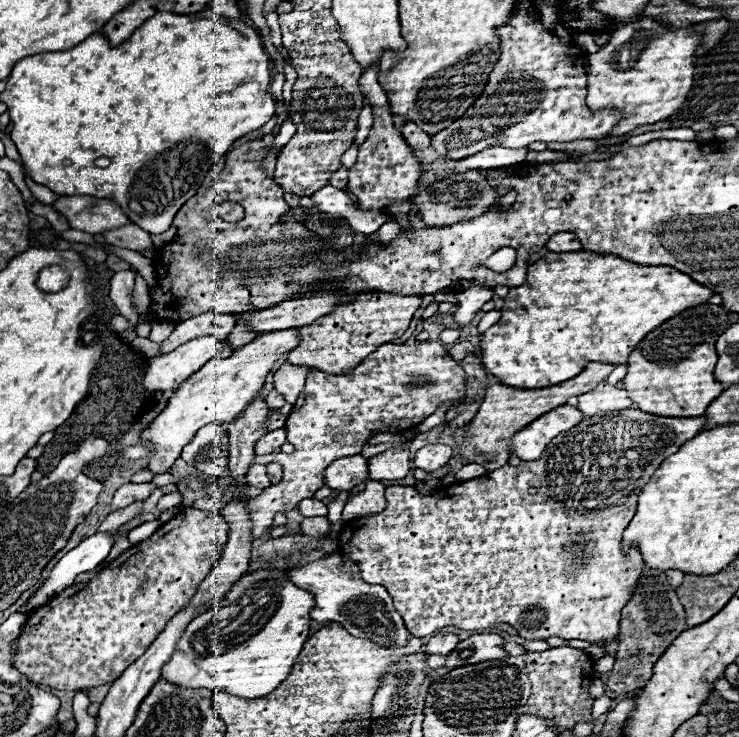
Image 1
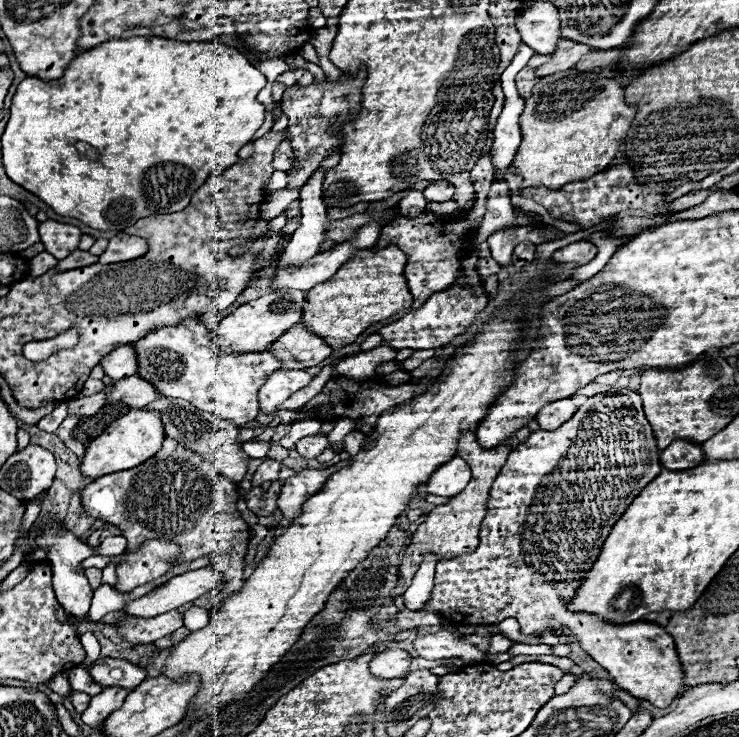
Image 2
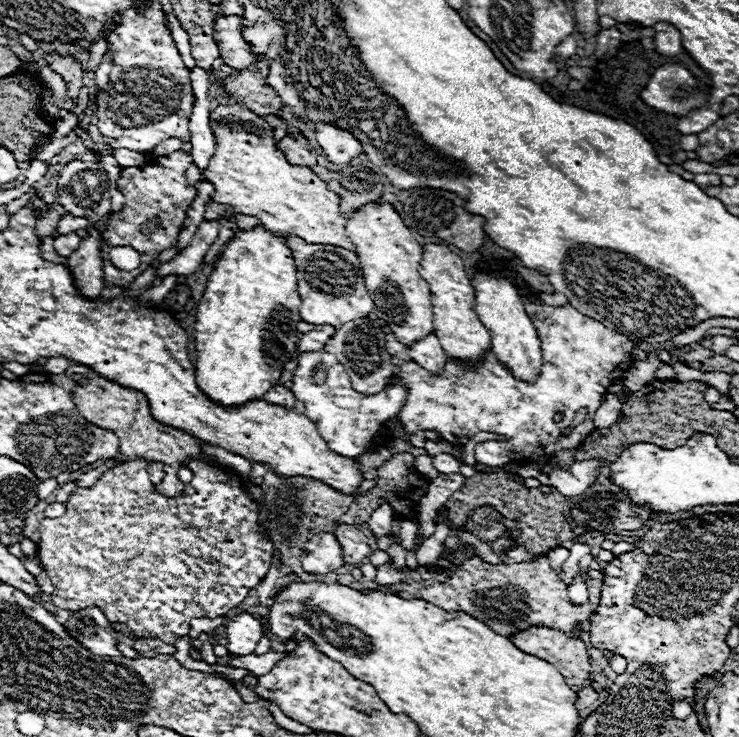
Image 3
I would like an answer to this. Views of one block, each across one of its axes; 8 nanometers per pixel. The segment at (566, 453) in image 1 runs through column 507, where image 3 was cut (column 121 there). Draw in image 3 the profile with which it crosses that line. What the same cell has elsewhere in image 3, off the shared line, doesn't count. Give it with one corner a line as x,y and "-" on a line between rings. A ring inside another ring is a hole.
132,460
126,462
122,466
116,466
108,472
104,472
94,486
90,488
76,488
66,506
66,514
60,518
44,518
40,522
40,542
38,542
38,560
46,572
46,576
52,580
54,584
54,594
52,594
52,602
58,608
70,610
70,612
78,612
90,606
96,606
100,610
104,610
104,616
108,618
108,622
112,624
124,624
128,626
136,638
144,638
144,636
154,636
160,638
166,644
174,644
180,636
186,636
190,630
190,622
194,618
214,618
214,616
226,616
228,610
236,608
238,604
244,602
244,598
248,596
250,588
254,588
256,584
260,584
260,580
266,576
268,568
270,568
270,560
272,560
272,542
268,542
262,534
258,534
258,506
244,494
242,482
240,478
222,466
212,466
212,464
204,464
204,462
188,462
186,468
190,468
194,472
194,478
186,484
186,490
182,492
180,498
164,498
156,486
150,482
148,472
146,472
148,462
146,460

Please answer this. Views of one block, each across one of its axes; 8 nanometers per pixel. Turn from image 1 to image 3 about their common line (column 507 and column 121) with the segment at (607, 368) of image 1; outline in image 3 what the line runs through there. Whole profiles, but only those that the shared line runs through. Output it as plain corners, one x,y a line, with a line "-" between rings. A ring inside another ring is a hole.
106,378
80,380
78,388
76,388
74,402
76,402
76,408
80,410
80,414
88,422
92,422
104,430
112,430
120,438
120,452
114,458
116,466
130,462
130,460
136,460
136,458
164,464
164,478
160,484
156,484
156,490
168,498
176,498
184,490
184,482
178,480
178,470
184,466
186,460
198,458
198,460
208,462
208,464
218,464
212,456
206,456
202,452
196,438
192,438
190,434
186,434
178,428
164,426
158,420
154,420
150,414
150,404
148,404
146,396
138,390
124,388
124,386
110,382

